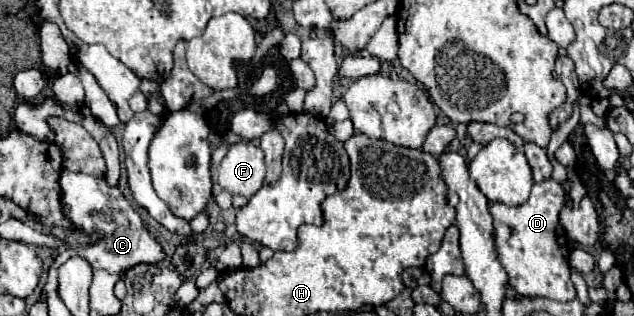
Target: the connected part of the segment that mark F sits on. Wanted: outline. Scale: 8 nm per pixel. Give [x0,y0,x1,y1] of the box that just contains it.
[216,142,264,198]

